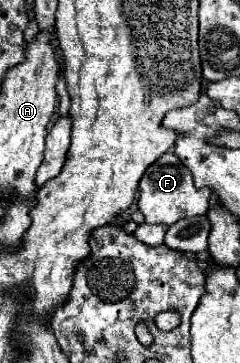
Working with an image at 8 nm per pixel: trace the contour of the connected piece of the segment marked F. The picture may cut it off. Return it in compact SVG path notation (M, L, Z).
M170 152L162 154L154 164L148 166L140 180L138 188L138 210L144 214L148 224L174 224L182 218L190 216L200 216L208 212L208 200L210 200L210 190L202 188L196 190L192 184L192 174L190 170Z

